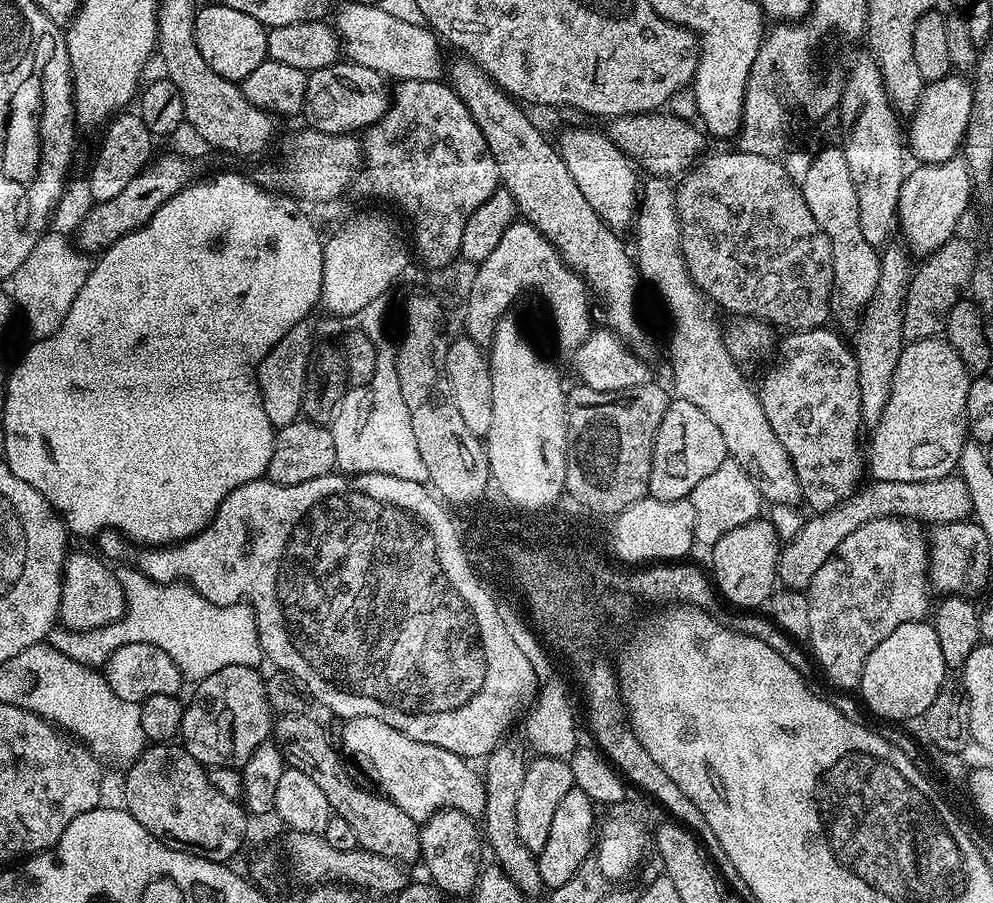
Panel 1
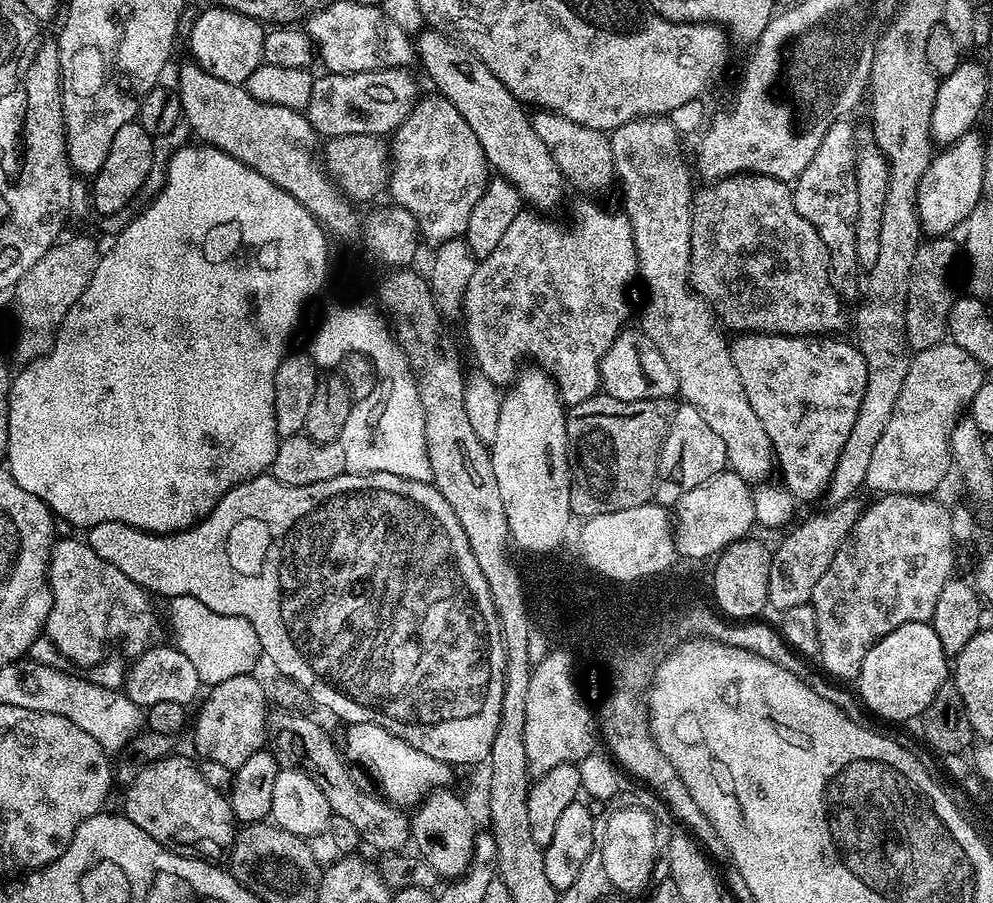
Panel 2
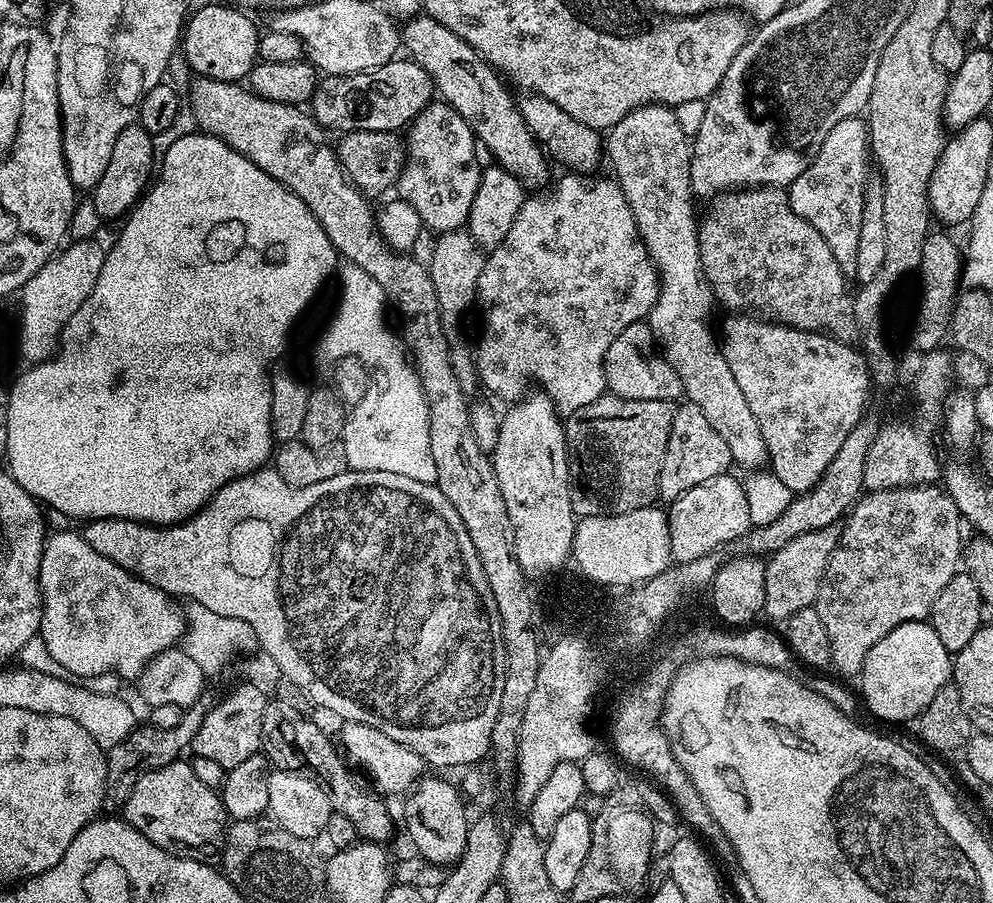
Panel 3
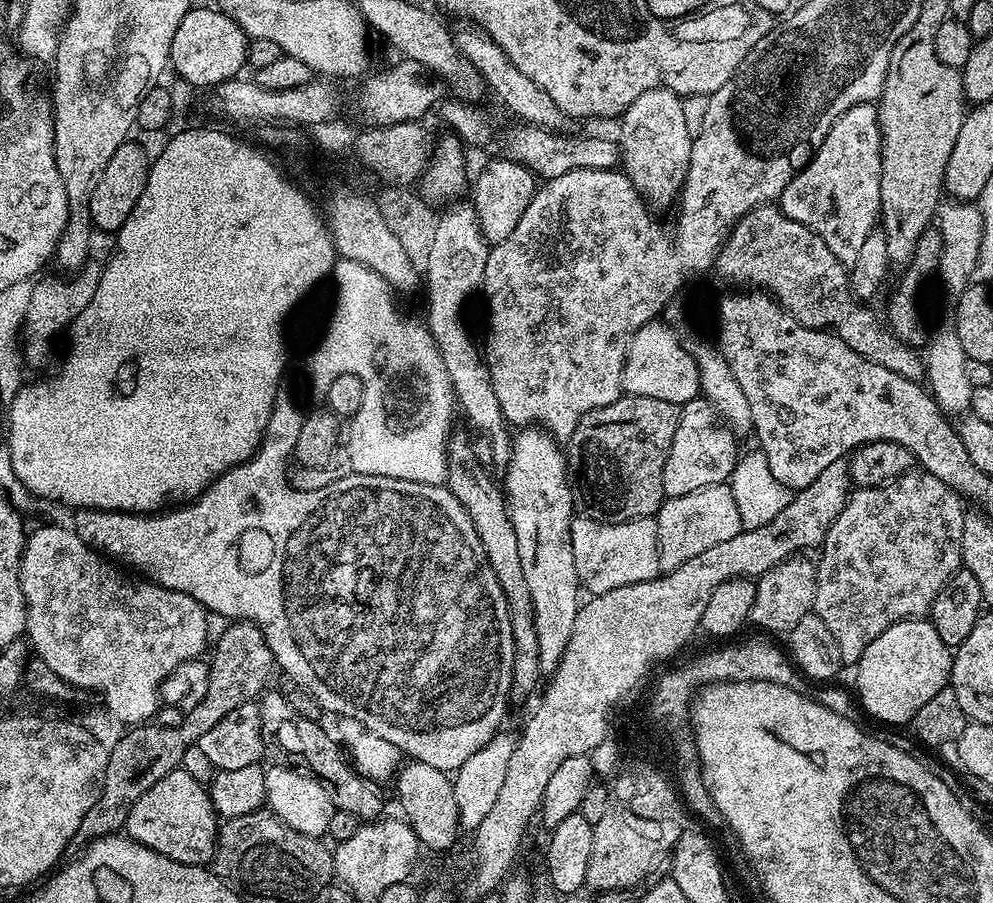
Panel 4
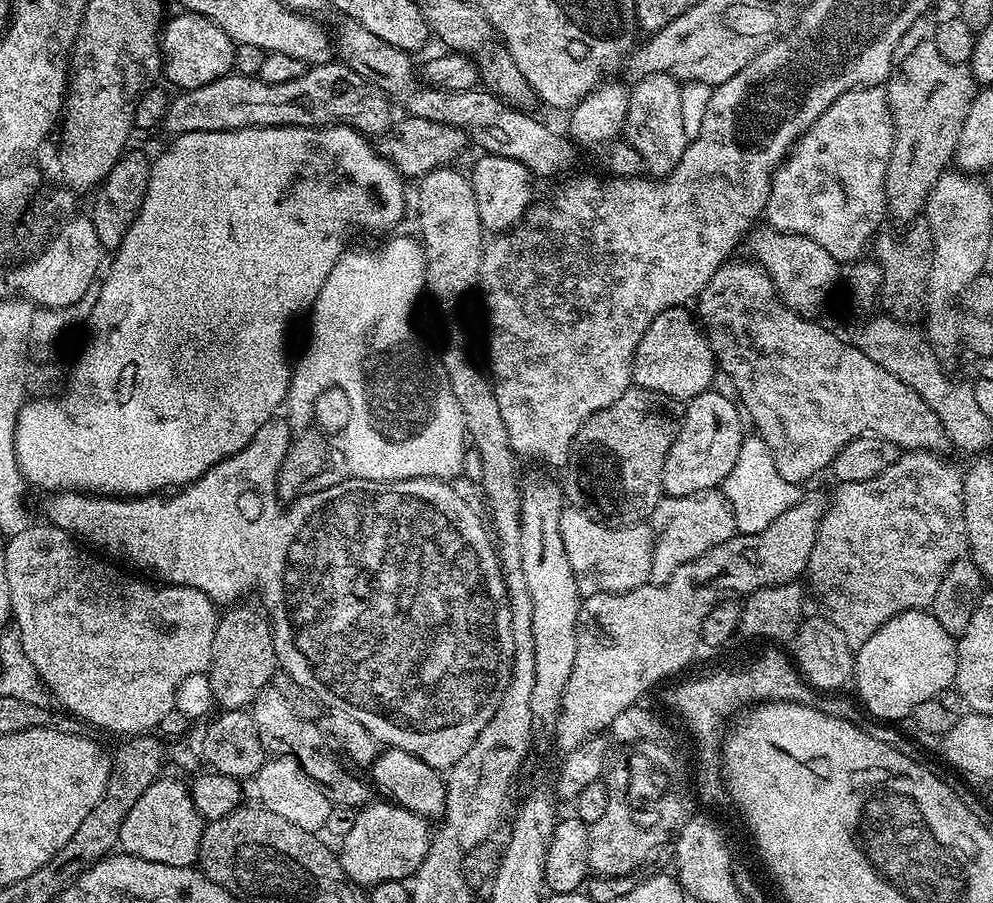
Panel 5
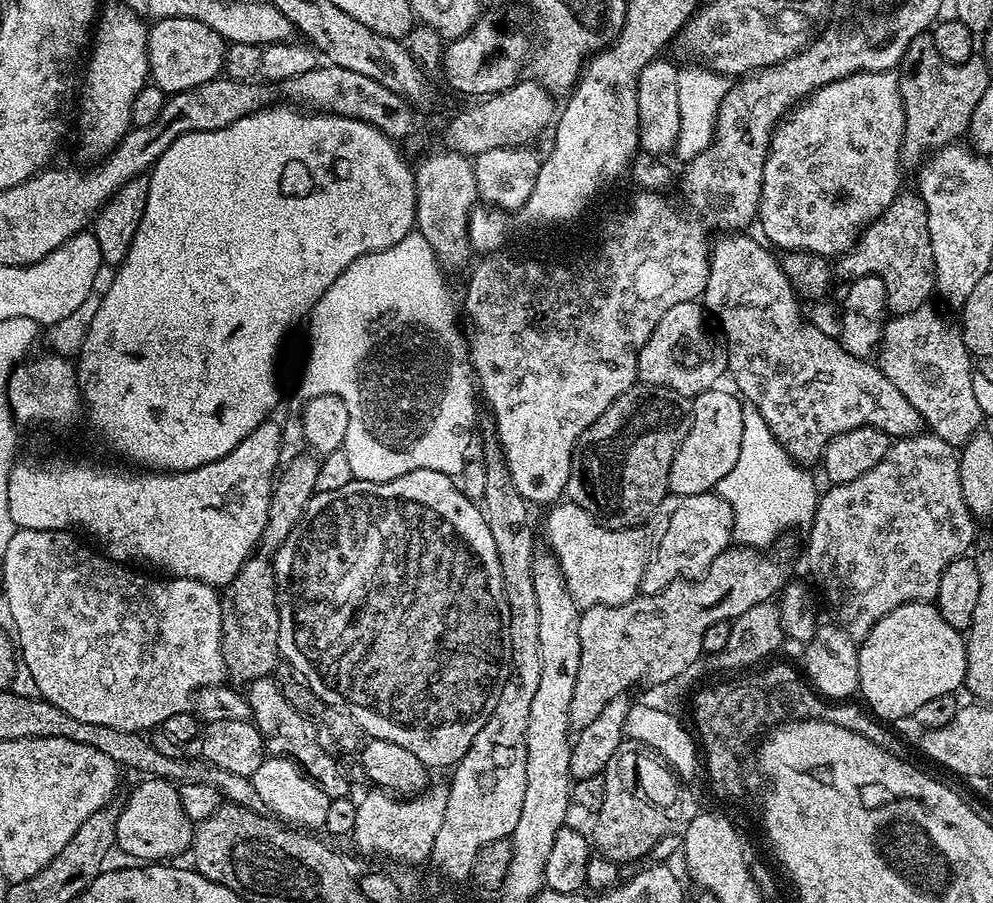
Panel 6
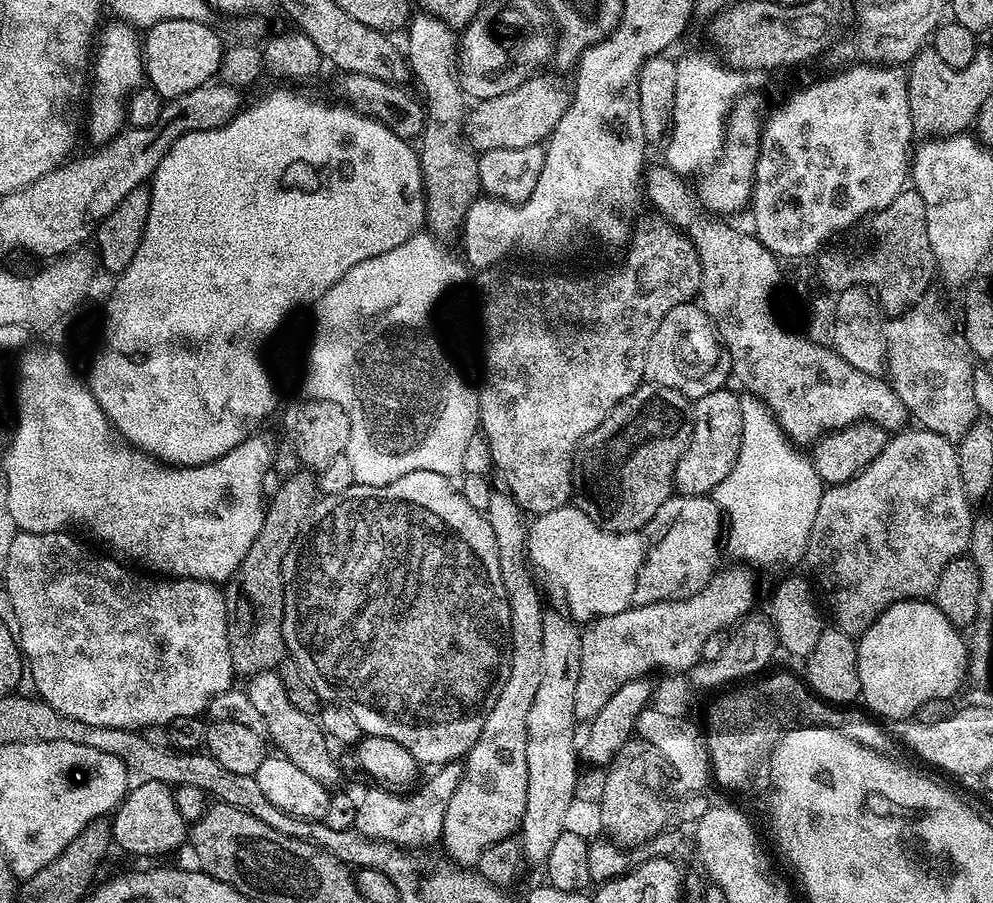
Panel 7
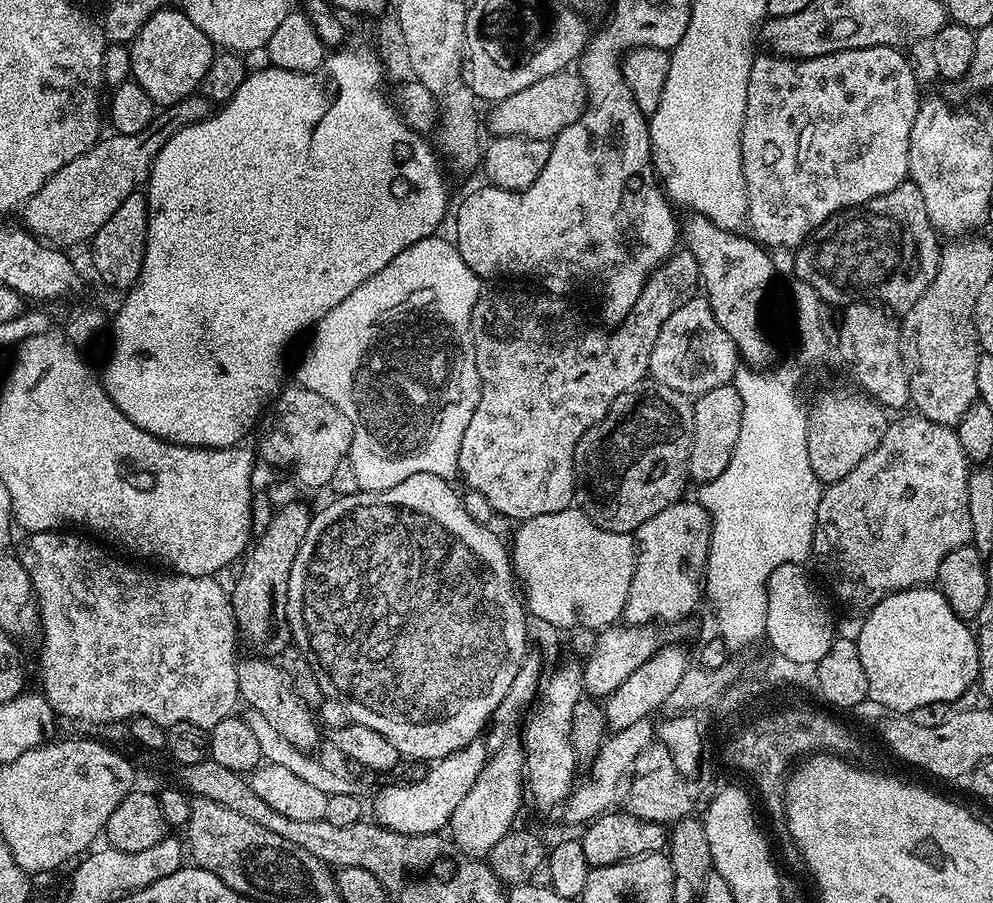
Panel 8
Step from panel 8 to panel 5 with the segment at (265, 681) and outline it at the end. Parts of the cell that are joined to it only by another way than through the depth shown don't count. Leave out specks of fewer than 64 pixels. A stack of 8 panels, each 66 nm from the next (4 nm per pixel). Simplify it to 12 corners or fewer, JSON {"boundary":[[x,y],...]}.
{"boundary":[[271,686],[250,711],[265,753],[293,756],[332,805],[359,810],[369,785],[340,765]]}

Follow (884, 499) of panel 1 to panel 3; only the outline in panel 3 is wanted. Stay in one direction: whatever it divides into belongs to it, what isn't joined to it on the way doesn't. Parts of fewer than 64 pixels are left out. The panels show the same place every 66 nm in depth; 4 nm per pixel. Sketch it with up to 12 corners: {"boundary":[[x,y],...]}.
{"boundary":[[836,526],[798,534],[764,565],[765,617],[815,605],[840,540]]}

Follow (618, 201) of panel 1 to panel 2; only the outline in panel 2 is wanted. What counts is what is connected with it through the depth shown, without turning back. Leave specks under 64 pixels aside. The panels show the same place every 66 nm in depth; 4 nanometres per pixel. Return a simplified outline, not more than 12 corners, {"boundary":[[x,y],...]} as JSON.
{"boundary":[[547,110],[535,132],[565,181],[604,192],[617,179],[609,133]]}

